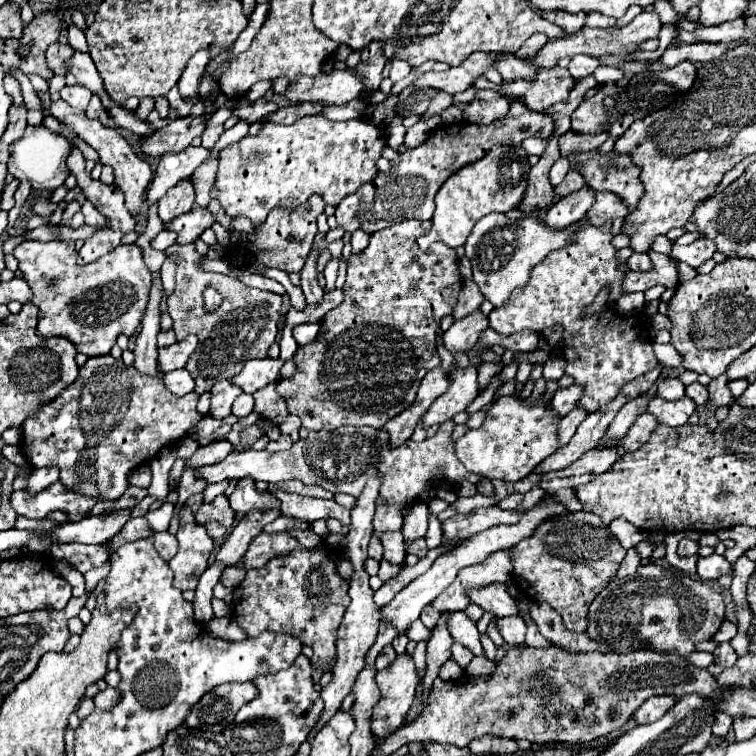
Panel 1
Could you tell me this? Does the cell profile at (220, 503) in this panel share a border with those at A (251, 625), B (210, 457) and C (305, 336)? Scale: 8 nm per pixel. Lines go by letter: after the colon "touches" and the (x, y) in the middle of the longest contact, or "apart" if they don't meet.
A: apart
B: apart
C: apart

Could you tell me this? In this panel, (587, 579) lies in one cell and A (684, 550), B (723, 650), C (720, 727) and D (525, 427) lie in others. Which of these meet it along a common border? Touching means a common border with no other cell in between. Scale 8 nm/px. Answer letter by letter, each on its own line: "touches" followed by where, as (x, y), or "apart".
A: apart
B: apart
C: apart
D: apart

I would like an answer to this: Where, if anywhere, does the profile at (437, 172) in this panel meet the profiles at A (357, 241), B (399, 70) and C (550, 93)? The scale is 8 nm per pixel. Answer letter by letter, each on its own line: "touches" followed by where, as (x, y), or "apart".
A: touches (362, 230)
B: apart
C: touches (532, 109)

